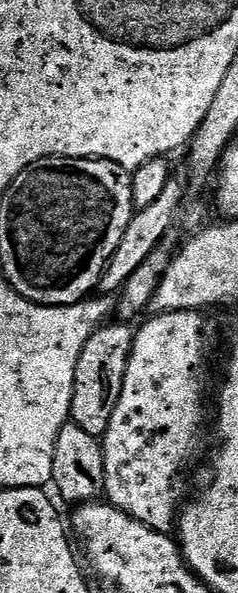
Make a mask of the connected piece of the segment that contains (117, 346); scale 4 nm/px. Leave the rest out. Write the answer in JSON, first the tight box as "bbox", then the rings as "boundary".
{"bbox":[70,324,135,439],"boundary":[[[104,324],[95,331],[81,352],[81,360],[75,373],[73,388],[73,404],[70,421],[75,422],[89,436],[102,439],[109,428],[109,420],[113,420],[113,412],[117,402],[121,400],[121,390],[125,384],[125,370],[129,368],[129,358],[135,344],[135,330],[130,325],[111,326]]]}

